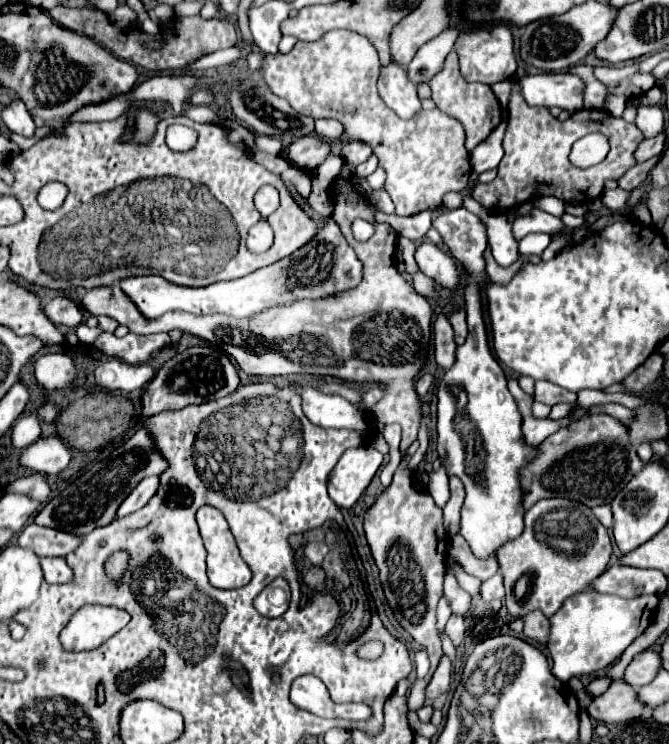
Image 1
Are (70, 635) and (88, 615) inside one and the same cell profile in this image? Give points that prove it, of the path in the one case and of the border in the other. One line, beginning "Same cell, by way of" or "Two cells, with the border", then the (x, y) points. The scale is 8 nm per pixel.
Same cell, by way of (78, 625)

